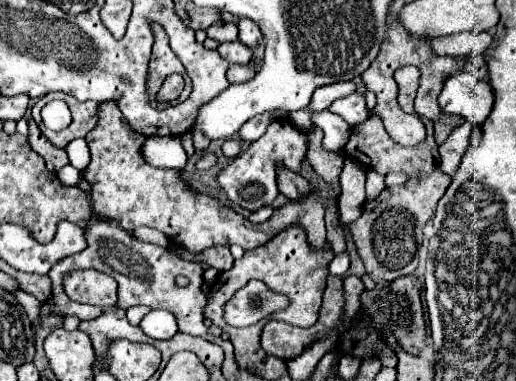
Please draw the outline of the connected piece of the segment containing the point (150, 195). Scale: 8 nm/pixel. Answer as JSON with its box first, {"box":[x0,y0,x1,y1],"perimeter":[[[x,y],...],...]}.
{"box":[84,101,326,253],"perimeter":[[[114,101],[100,103],[98,125],[86,135],[92,161],[84,171],[84,177],[92,187],[92,207],[98,215],[118,221],[120,227],[126,231],[134,231],[140,225],[154,227],[162,231],[172,243],[182,245],[192,253],[200,253],[212,245],[230,247],[234,243],[245,251],[255,249],[258,245],[266,243],[266,239],[272,239],[276,233],[280,233],[290,225],[300,225],[306,231],[312,249],[324,247],[326,209],[316,189],[312,191],[312,195],[308,195],[308,199],[300,203],[290,201],[284,207],[276,209],[268,221],[254,225],[228,205],[220,203],[218,199],[190,189],[182,181],[182,171],[158,169],[146,163],[140,153],[144,141],[146,137],[132,131]]]}

